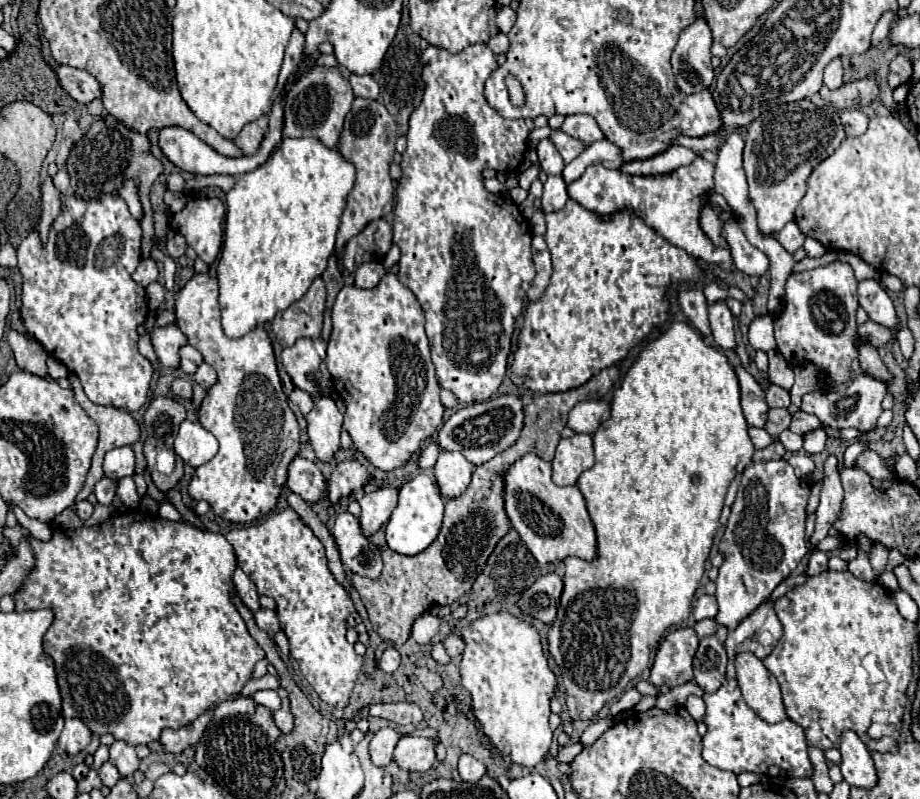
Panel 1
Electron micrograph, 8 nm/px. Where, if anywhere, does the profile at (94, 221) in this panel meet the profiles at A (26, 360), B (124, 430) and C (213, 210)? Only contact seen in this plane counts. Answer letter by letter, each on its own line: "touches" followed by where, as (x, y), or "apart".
A: touches (44, 347)
B: touches (92, 400)
C: apart

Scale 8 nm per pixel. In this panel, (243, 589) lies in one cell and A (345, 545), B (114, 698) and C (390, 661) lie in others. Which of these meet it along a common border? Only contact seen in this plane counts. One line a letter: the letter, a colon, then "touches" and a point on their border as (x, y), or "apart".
A: apart
B: touches (232, 580)
C: apart

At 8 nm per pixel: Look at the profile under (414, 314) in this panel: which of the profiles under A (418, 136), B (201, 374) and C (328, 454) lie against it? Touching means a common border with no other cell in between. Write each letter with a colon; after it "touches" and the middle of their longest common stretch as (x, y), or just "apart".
A: touches (424, 327)
B: apart
C: touches (342, 420)

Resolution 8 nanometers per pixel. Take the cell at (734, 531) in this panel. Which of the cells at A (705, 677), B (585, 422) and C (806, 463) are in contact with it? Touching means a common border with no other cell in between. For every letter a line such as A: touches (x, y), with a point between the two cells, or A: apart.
A: touches (725, 627)
B: apart
C: touches (796, 471)

